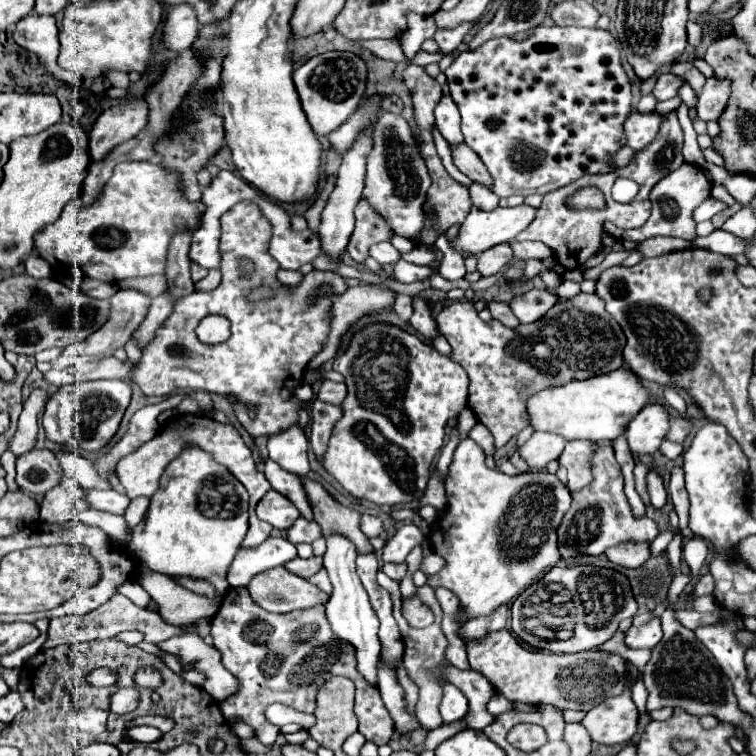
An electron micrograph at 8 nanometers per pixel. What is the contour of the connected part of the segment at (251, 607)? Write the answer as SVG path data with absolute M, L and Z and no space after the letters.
M231 588L210 624L210 635L215 648L221 652L223 666L239 682L239 690L219 705L225 719L243 718L249 726L255 728L257 738L263 744L273 744L279 736L280 728L265 718L265 710L269 704L281 702L299 712L313 714L315 690L325 682L325 678L347 676L357 686L355 714L359 718L359 732L367 741L378 746L389 742L393 732L393 718L387 712L379 690L367 686L367 682L363 682L363 678L355 674L355 654L351 646L339 642L335 634L331 634L329 622L323 614L323 606L287 614L273 614L259 608L253 598L247 596L245 588Z

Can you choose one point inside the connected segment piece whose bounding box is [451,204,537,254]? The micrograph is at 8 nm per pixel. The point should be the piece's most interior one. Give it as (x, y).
(483, 230)

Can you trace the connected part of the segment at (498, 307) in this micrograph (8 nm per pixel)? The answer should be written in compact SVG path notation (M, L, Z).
M489 302L487 308L491 310L493 318L499 320L501 324L505 324L507 328L517 328L517 326L521 324L521 322L515 318L513 310L509 308L509 304L505 304L505 302Z

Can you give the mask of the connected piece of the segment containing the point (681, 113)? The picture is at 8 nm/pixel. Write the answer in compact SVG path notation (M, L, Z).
M681 102L677 110L677 116L684 134L682 147L684 160L687 163L702 167L702 165L706 163L706 160L698 144L697 134L694 130L692 121L689 118L689 108L687 108L684 102Z

